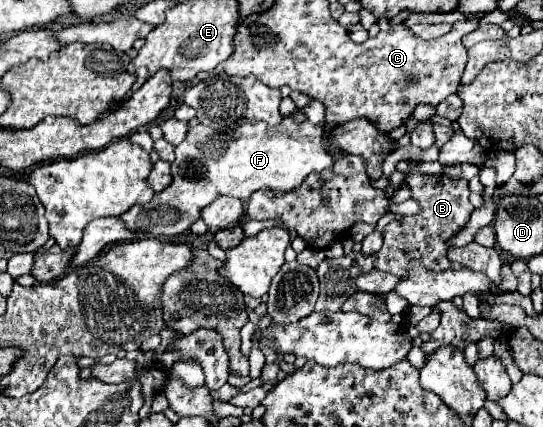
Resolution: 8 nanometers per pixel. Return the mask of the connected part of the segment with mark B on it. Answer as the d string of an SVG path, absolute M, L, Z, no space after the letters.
M409 173L405 183L411 189L411 197L419 201L421 211L415 217L409 217L403 223L403 227L395 219L383 229L383 247L377 253L375 269L405 277L409 273L409 261L415 259L427 271L447 271L451 267L451 263L447 259L447 239L451 239L455 233L459 233L465 227L465 223L469 221L469 215L473 211L473 205L469 203L467 181L441 175L433 183L427 183L421 187L421 175Z

